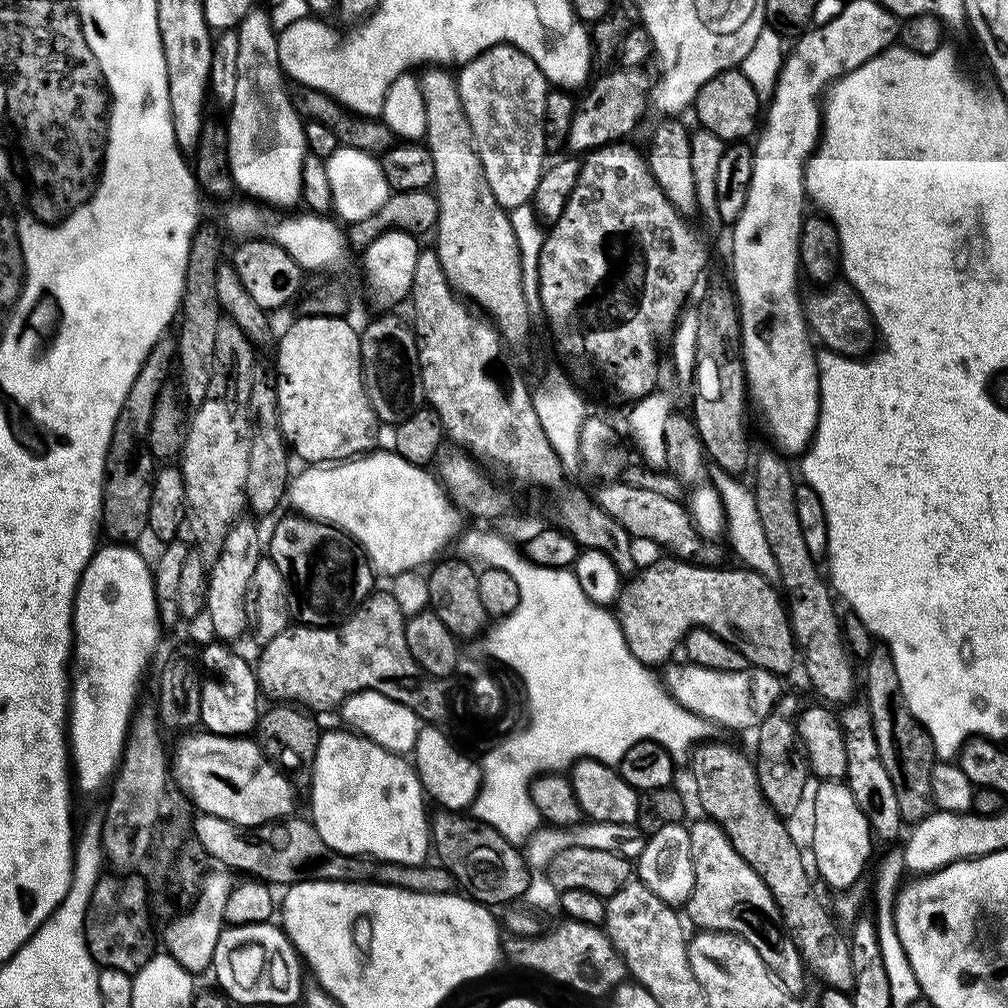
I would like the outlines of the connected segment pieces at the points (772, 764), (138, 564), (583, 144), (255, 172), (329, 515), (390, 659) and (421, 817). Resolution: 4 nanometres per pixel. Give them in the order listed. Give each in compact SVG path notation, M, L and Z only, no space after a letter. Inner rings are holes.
M784 694L755 733L757 736L754 763L760 789L772 809L785 818L791 817L791 812L798 811L803 800L805 803L804 787L807 786L808 780L810 781L808 757L805 756L800 736L796 733L796 717L801 711L802 703L800 704L799 698Z
M108 542L97 547L92 553L92 561L86 566L82 574L80 584L76 588L76 598L73 601L70 612L70 628L74 639L74 663L70 668L70 703L68 706L68 747L70 749L70 768L74 773L74 784L77 789L84 792L96 792L100 787L107 785L113 779L123 758L124 746L128 740L129 728L132 727L133 715L137 711L138 701L136 695L140 692L140 679L144 676L144 671L148 668L148 663L152 660L152 655L156 652L156 643L160 640L162 625L158 611L158 601L154 594L152 585L152 568L144 561L144 556L140 552L135 552L135 547L119 542Z
M616 66L613 68L613 72L608 72L605 76L598 77L599 75L597 75L591 81L587 91L583 93L585 96L579 97L574 122L570 122L570 134L566 145L569 153L587 154L593 148L601 148L603 144L623 141L635 130L636 123L644 116L644 110L649 109L654 83L653 73L651 76L647 72L649 69L644 66L638 68Z
M256 10L248 13L238 35L238 55L236 65L236 85L234 100L228 107L226 116L228 130L228 157L233 185L244 192L249 199L282 206L281 209L298 204L301 194L302 166L308 155L303 119L293 106L282 82L284 71L280 66L279 37L272 29L267 11Z
M380 448L348 461L305 467L308 469L289 479L286 502L299 515L325 520L348 533L367 553L373 569L379 575L382 573L391 578L399 573L415 571L425 561L431 563L432 558L459 535L464 514L429 469L406 461L394 450L387 451Z
M373 591L363 605L349 615L343 624L331 628L311 628L308 624L297 623L278 638L270 638L268 644L259 649L260 661L255 661L254 671L259 691L264 691L272 702L291 702L304 710L313 713L328 712L339 709L346 698L359 692L381 692L414 710L421 721L436 720L448 708L448 692L444 689L443 679L427 676L414 662L410 654L410 646L406 646L406 630L404 611L392 596L391 591Z
M351 730L343 731L325 731L321 735L320 741L317 744L316 756L313 758L313 764L311 766L312 783L310 797L312 796L312 813L310 813L310 819L312 825L318 830L318 834L322 834L322 842L326 842L326 846L330 846L334 850L344 852L347 856L374 856L378 860L389 860L390 862L398 862L399 864L425 863L430 856L430 816L428 812L424 813L426 788L415 767L409 761L407 764L404 761L407 759L403 755L386 750L382 746L375 744L373 740L367 740L365 736L361 736Z

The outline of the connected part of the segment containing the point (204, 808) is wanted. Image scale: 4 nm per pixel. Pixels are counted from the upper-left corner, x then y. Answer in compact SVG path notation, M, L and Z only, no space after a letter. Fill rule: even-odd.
M188 730L180 741L170 748L170 776L181 793L186 794L192 804L196 803L203 814L214 814L214 818L226 818L239 828L256 828L259 824L270 824L293 815L298 793L293 787L289 773L284 773L279 763L261 750L255 739L248 736L219 736L207 730Z

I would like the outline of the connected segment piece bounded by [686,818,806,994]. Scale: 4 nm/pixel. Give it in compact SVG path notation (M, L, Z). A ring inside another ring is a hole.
M699 819L688 828L694 862L694 890L686 902L687 919L692 919L697 929L706 932L729 932L741 936L754 946L754 950L758 950L758 954L762 954L762 962L766 962L768 971L787 992L803 993L806 965L784 928L784 919L774 902L774 894L770 894L766 882L750 870L750 862L734 850L724 831L713 820Z

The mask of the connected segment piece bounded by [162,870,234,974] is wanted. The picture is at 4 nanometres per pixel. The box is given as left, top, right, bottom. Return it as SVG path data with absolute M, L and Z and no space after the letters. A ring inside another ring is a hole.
M212 870L205 876L200 893L193 903L180 910L180 913L169 922L162 932L162 948L177 960L178 965L186 971L199 974L208 972L212 967L214 946L220 937L220 931L226 927L226 898L230 898L230 890L234 883L234 876L228 870ZM220 871L220 872L216 872Z

